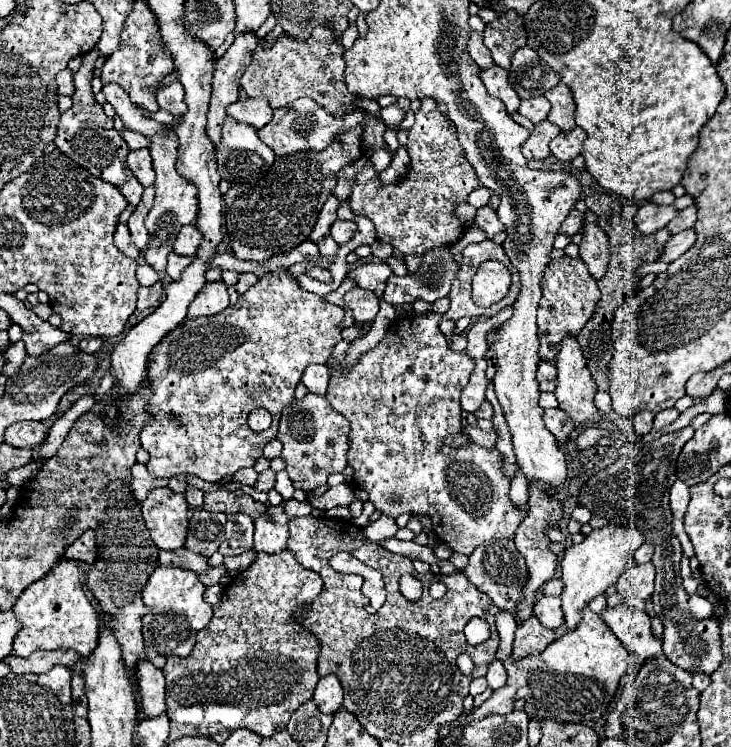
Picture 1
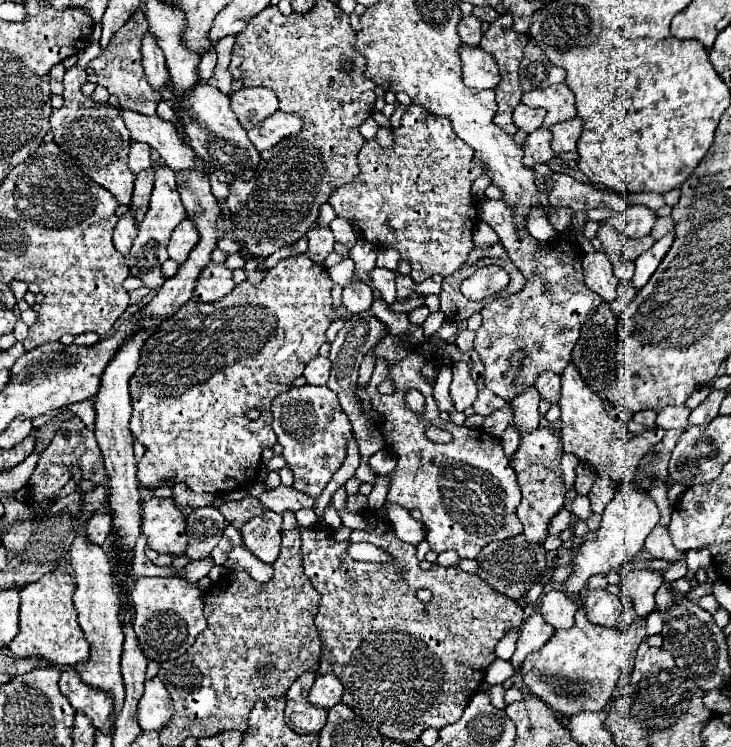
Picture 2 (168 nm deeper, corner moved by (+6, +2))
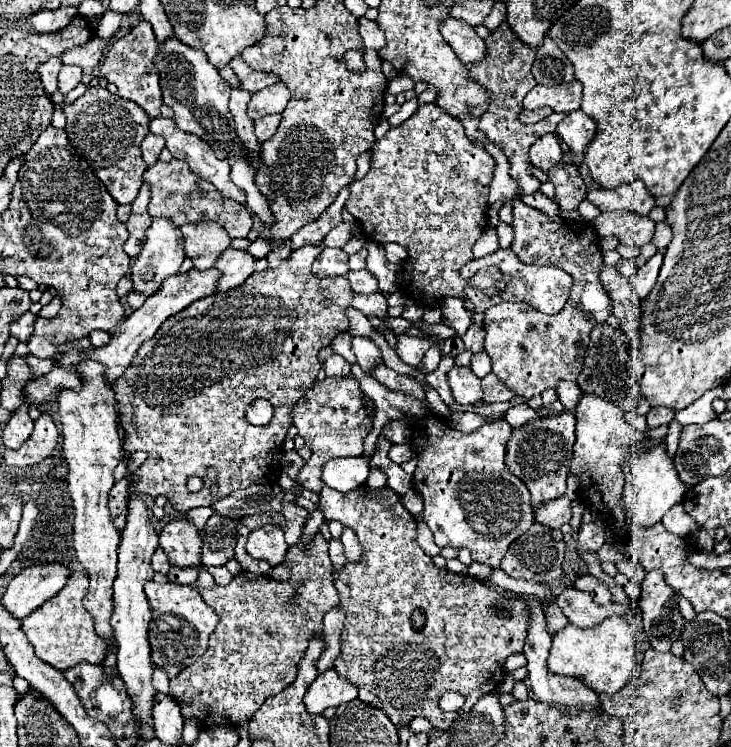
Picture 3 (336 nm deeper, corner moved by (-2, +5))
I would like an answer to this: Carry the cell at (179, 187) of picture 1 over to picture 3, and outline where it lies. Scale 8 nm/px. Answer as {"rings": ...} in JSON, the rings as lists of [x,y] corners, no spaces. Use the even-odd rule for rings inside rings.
{"rings":[[[166,216],[154,218],[152,226],[146,230],[146,242],[144,242],[140,254],[136,256],[134,266],[132,266],[130,278],[134,280],[134,290],[142,292],[144,296],[154,294],[160,288],[160,284],[164,282],[164,278],[178,274],[184,258],[186,258],[186,254],[184,254],[184,240],[182,240],[180,228]]]}

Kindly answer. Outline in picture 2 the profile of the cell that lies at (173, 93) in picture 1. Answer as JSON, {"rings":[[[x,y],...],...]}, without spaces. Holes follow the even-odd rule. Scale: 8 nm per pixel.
{"rings":[[[146,31],[144,39],[142,39],[142,67],[150,79],[150,85],[156,91],[162,91],[166,87],[166,81],[170,75],[168,75],[168,67],[164,61],[164,53],[158,47],[152,31]]]}

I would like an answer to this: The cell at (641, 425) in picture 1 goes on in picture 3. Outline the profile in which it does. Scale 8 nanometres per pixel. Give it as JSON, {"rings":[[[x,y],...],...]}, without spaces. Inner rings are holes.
{"rings":[[[650,408],[650,412],[646,414],[646,422],[648,428],[656,428],[662,424],[668,424],[674,418],[674,412],[670,412],[668,408]]]}

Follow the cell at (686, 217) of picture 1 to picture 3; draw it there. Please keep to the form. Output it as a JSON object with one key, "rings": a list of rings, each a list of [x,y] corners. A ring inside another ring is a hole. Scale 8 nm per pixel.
{"rings":[[[658,222],[656,224],[656,232],[654,232],[654,238],[652,242],[658,246],[658,248],[666,248],[672,240],[672,228],[668,222]]]}

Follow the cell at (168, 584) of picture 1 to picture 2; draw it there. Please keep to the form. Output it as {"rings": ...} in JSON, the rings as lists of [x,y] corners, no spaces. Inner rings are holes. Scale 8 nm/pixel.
{"rings":[[[142,577],[130,589],[134,603],[134,631],[144,655],[152,661],[168,661],[186,653],[194,639],[206,629],[202,593],[182,577]]]}

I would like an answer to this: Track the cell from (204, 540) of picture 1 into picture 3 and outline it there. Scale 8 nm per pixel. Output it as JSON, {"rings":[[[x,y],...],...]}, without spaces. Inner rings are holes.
{"rings":[[[210,516],[206,526],[200,530],[202,538],[202,564],[224,566],[234,558],[236,546],[236,522],[228,516]]]}

